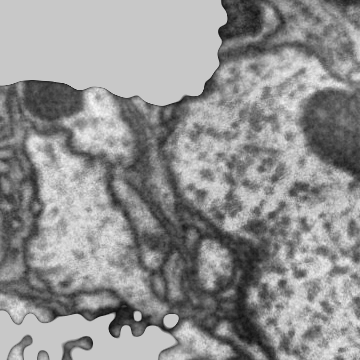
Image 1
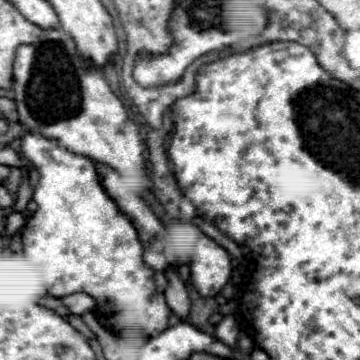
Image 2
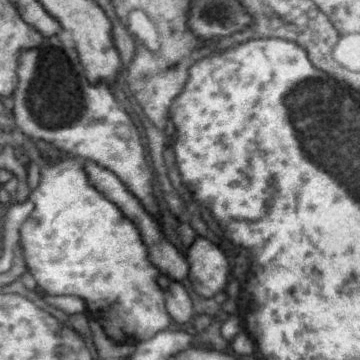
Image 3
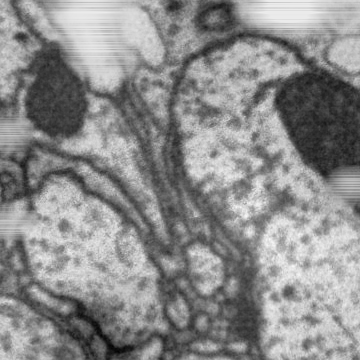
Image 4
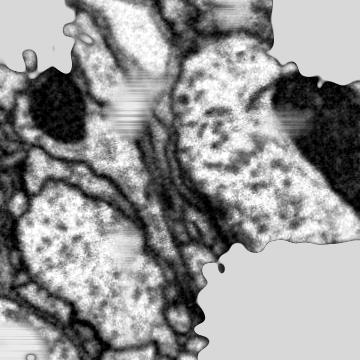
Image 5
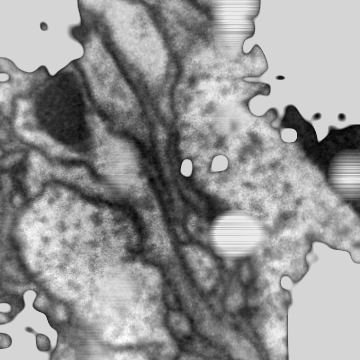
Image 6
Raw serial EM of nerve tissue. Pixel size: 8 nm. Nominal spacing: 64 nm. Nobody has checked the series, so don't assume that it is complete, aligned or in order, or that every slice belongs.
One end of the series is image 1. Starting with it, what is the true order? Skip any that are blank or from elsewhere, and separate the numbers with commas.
1, 2, 3, 4, 5, 6

